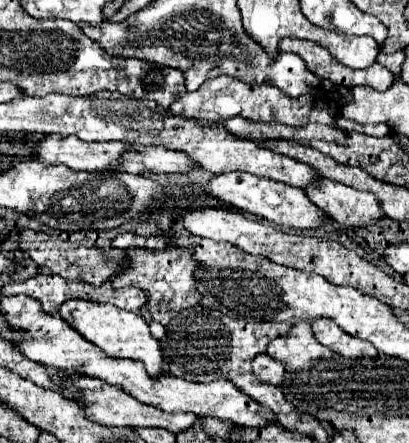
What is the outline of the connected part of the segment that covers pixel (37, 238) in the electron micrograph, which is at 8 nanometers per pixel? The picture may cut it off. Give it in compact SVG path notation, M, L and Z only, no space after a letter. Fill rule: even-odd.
M22 229L20 231L18 249L26 257L30 257L38 267L46 267L46 269L50 269L52 273L56 273L64 279L78 279L78 281L84 281L84 283L90 283L90 285L102 285L104 281L108 281L108 277L116 275L118 269L120 269L116 263L106 261L102 257L100 249L94 249L94 247L88 249L88 247L76 245L76 243L70 243L70 241L56 239L56 237L46 235L46 233L36 233L32 229Z

